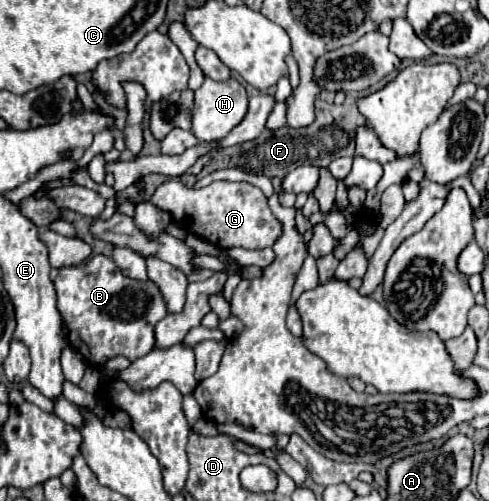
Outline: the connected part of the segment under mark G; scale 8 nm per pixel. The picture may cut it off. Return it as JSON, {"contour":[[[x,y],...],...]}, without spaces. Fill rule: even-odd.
{"contour":[[[169,180],[161,184],[153,196],[147,200],[159,210],[165,210],[177,226],[189,230],[191,234],[211,242],[217,248],[267,248],[273,246],[281,234],[281,224],[267,206],[265,194],[249,182],[211,182],[205,188],[189,188],[179,180]]]}

